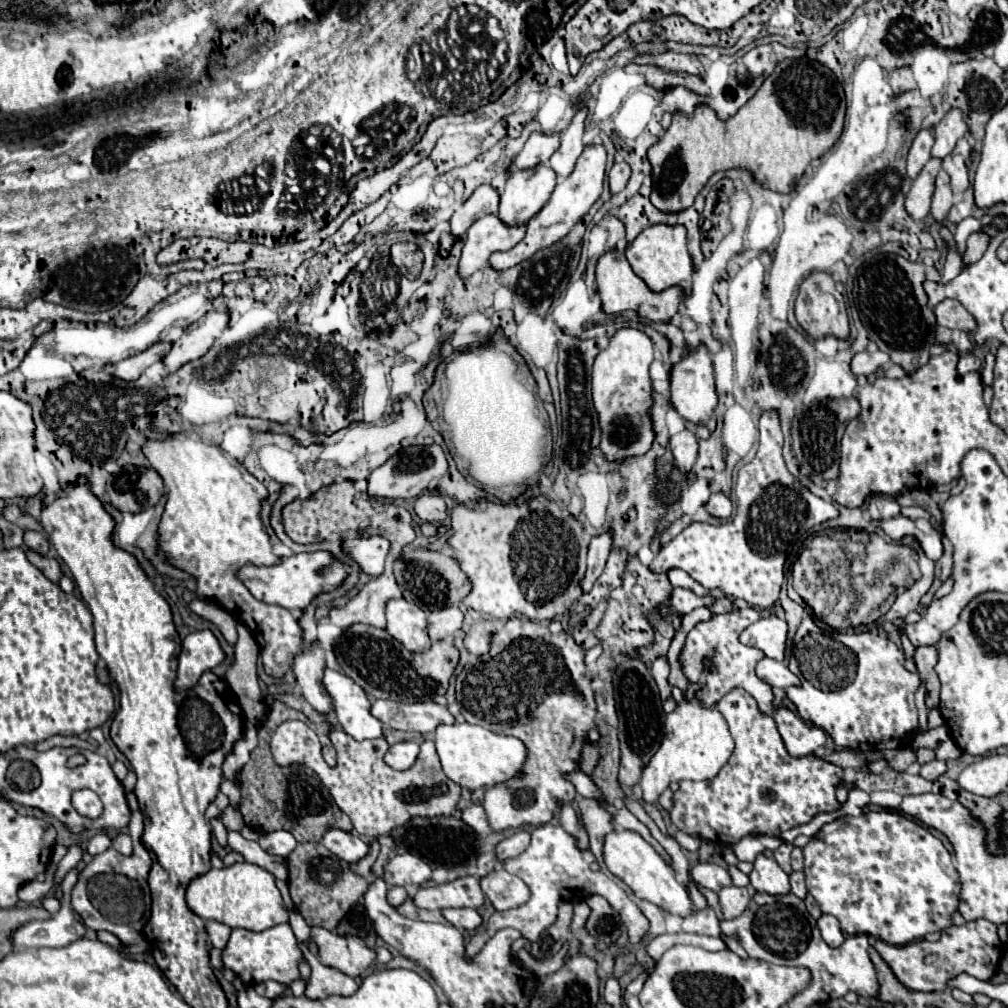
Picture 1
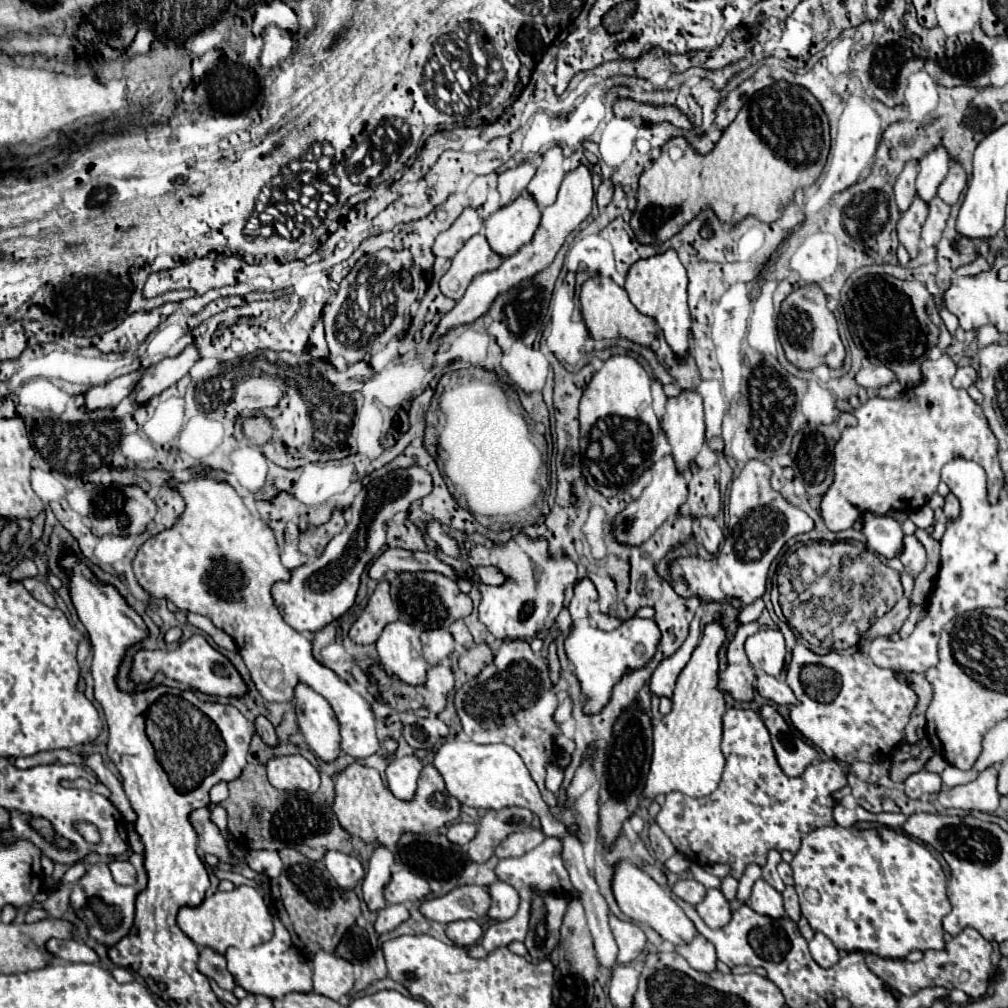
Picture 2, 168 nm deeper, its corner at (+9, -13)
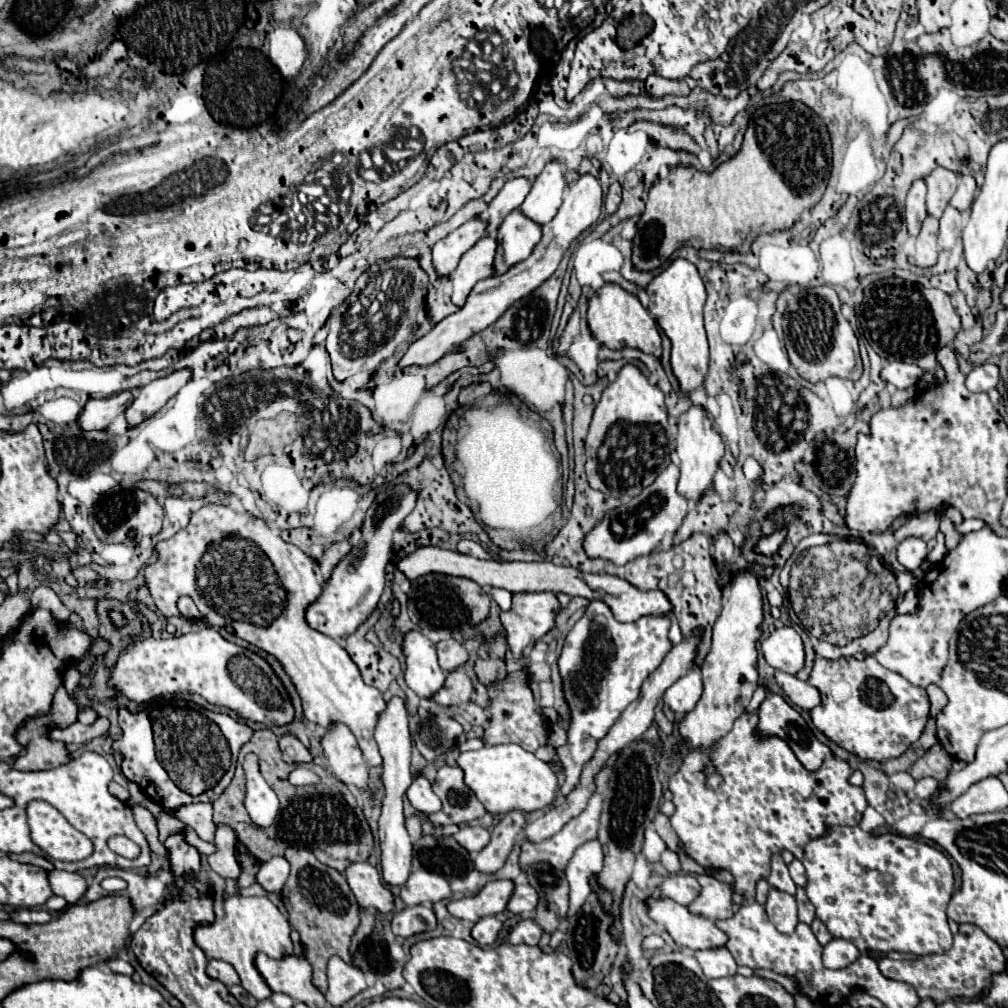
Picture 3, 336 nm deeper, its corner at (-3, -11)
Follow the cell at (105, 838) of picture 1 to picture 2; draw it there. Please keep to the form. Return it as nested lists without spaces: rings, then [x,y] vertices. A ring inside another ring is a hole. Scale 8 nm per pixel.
[[[74,863],[66,873],[64,873],[64,877],[62,877],[62,885],[68,885],[68,883],[76,883],[82,875],[86,873],[86,867],[84,867],[84,863]]]

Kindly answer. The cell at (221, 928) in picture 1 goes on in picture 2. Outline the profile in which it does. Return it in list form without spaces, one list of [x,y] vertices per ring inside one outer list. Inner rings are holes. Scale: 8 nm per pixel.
[[[202,947],[200,949],[198,971],[202,975],[206,975],[208,979],[214,979],[222,989],[232,991],[236,987],[234,977],[226,969],[226,959],[220,953],[216,953],[216,951],[208,949],[208,947]]]

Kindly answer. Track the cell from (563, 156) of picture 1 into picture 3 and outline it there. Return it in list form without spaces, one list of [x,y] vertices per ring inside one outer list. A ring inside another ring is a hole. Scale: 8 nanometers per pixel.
[[[550,161],[544,167],[544,171],[536,177],[532,191],[528,193],[524,205],[520,205],[520,211],[532,221],[546,225],[558,213],[566,189],[568,183],[562,165],[558,161]]]

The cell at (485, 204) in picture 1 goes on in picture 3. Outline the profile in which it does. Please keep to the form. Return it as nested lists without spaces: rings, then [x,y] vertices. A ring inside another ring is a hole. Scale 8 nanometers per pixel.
[[[476,217],[440,239],[432,249],[432,261],[438,275],[450,275],[458,267],[460,257],[486,235],[486,227],[488,223]]]

